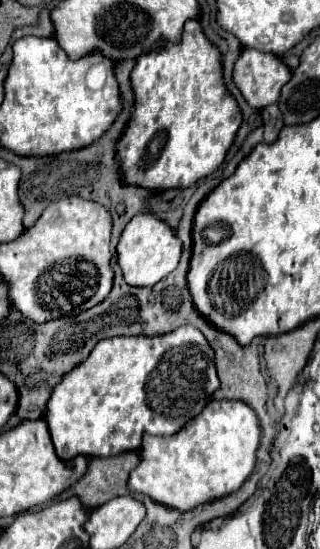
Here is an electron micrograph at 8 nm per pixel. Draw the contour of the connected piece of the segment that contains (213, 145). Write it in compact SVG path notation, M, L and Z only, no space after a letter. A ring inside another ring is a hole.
M190 19L184 25L184 35L180 43L166 45L140 55L130 79L134 87L136 105L130 123L116 145L124 183L140 183L140 187L150 187L152 191L184 189L192 187L196 181L216 171L218 165L224 161L226 151L234 143L238 129L242 127L242 113L236 99L224 85L222 55L218 47L204 35L200 21Z

